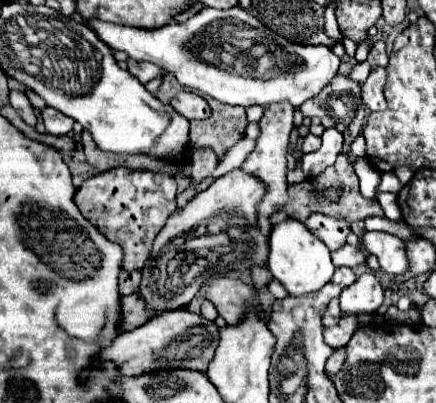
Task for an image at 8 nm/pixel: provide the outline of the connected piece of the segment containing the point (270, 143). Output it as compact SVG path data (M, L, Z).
M281 101L281 103L271 103L259 125L261 125L261 135L257 139L257 147L253 149L253 153L245 159L245 163L241 165L243 171L259 177L265 181L267 185L267 193L263 197L263 201L259 203L259 227L261 231L265 233L265 237L269 235L271 231L271 223L269 223L269 215L277 211L279 205L287 203L287 179L285 179L285 173L287 173L287 161L285 161L285 149L287 149L287 141L289 141L289 133L293 129L293 105L287 103L287 101Z

